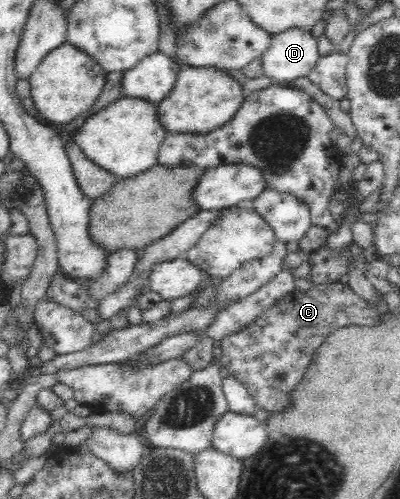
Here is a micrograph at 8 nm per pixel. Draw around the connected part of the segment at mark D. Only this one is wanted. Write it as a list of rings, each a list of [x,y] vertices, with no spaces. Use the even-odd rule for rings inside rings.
[[[297,28],[273,35],[270,46],[260,57],[262,59],[262,74],[268,77],[272,84],[285,84],[301,76],[306,76],[320,56],[317,39],[310,33]]]

